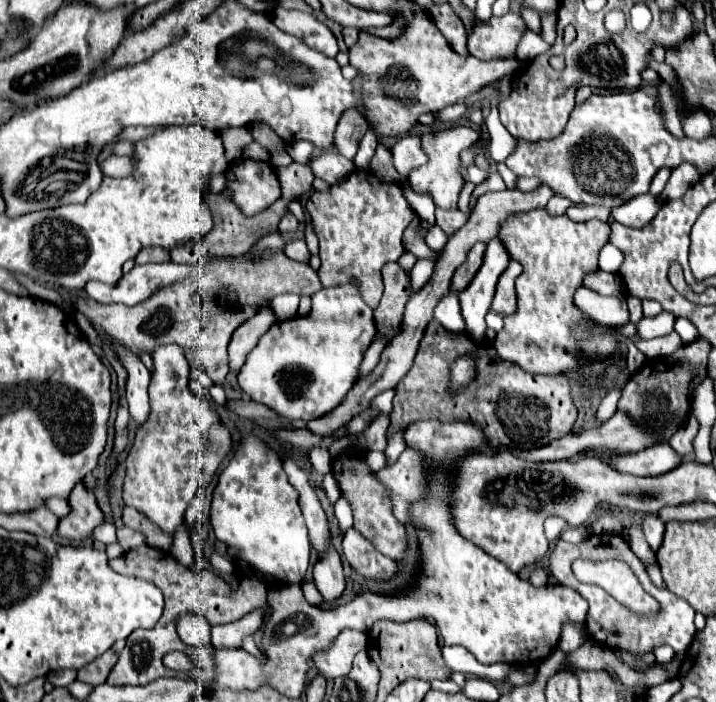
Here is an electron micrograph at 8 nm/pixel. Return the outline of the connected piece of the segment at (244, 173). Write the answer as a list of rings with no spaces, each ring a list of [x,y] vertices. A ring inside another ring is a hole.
[[[236,159],[224,177],[226,191],[232,193],[232,201],[246,217],[264,211],[280,197],[280,181],[268,161]]]

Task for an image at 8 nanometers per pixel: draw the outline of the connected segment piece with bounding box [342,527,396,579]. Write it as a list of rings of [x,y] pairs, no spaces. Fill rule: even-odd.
[[[354,527],[344,533],[342,547],[346,559],[362,577],[386,579],[396,571],[396,563],[388,557],[382,557],[380,551],[376,551],[368,539],[362,539],[362,535],[354,531]]]

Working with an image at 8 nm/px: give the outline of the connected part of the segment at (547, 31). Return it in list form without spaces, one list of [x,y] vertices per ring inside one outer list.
[[[550,15],[546,21],[542,21],[542,39],[546,43],[555,42],[556,39],[556,15]]]

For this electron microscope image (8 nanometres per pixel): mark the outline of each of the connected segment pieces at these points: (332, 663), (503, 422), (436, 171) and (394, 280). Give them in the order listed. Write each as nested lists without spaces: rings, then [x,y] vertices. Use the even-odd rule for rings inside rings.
[[[346,629],[342,631],[334,643],[326,651],[318,651],[312,655],[312,663],[318,669],[318,673],[326,679],[336,679],[346,675],[352,669],[354,655],[364,649],[368,643],[366,633]]]
[[[430,321],[420,341],[420,349],[412,369],[396,385],[388,437],[406,429],[406,415],[416,415],[416,419],[426,417],[440,421],[474,419],[482,425],[482,431],[494,449],[498,449],[500,445],[532,449],[548,445],[564,433],[570,433],[576,421],[576,413],[578,411],[572,401],[570,381],[564,373],[526,373],[518,365],[498,359],[490,345],[474,345],[466,335],[444,335],[444,327],[438,321]],[[466,353],[474,357],[476,377],[470,381],[470,385],[452,393],[452,363]]]
[[[454,125],[442,131],[430,131],[420,135],[422,141],[422,149],[428,155],[428,163],[414,167],[414,171],[410,171],[408,181],[410,185],[422,193],[422,191],[430,191],[434,197],[434,203],[440,205],[442,209],[456,209],[458,203],[458,195],[462,191],[462,163],[460,163],[460,151],[468,147],[468,141],[476,141],[480,135],[476,129],[468,127],[468,125]]]
[[[388,263],[382,269],[384,277],[384,297],[380,305],[374,311],[376,327],[378,333],[384,333],[388,337],[394,337],[400,329],[402,315],[404,315],[404,305],[410,297],[410,275],[398,265],[398,263]]]

